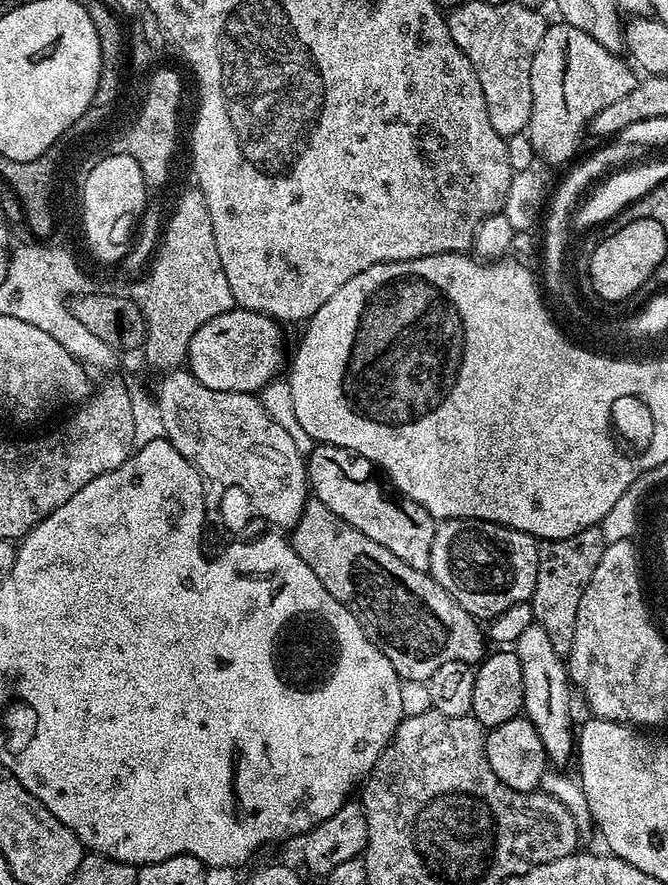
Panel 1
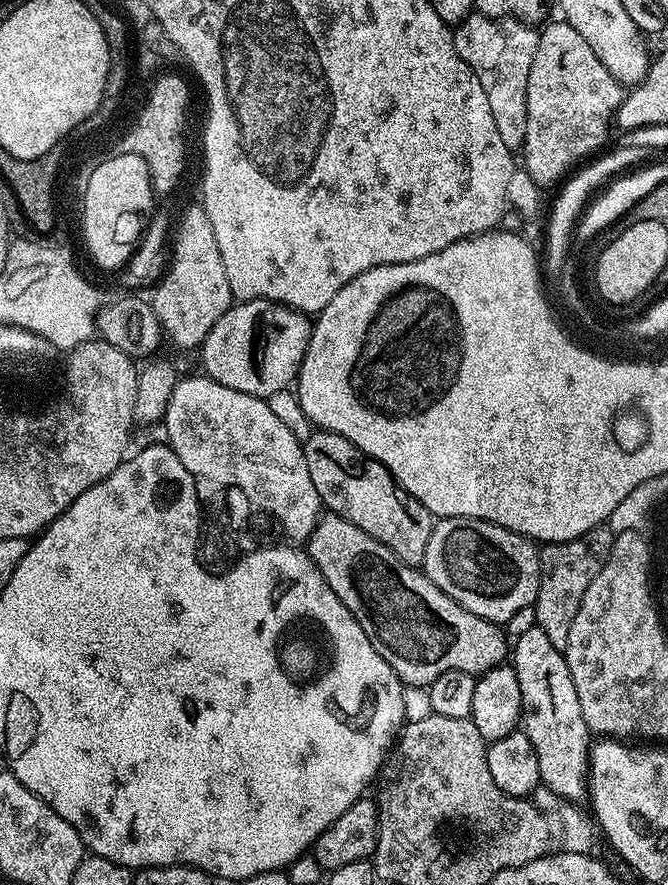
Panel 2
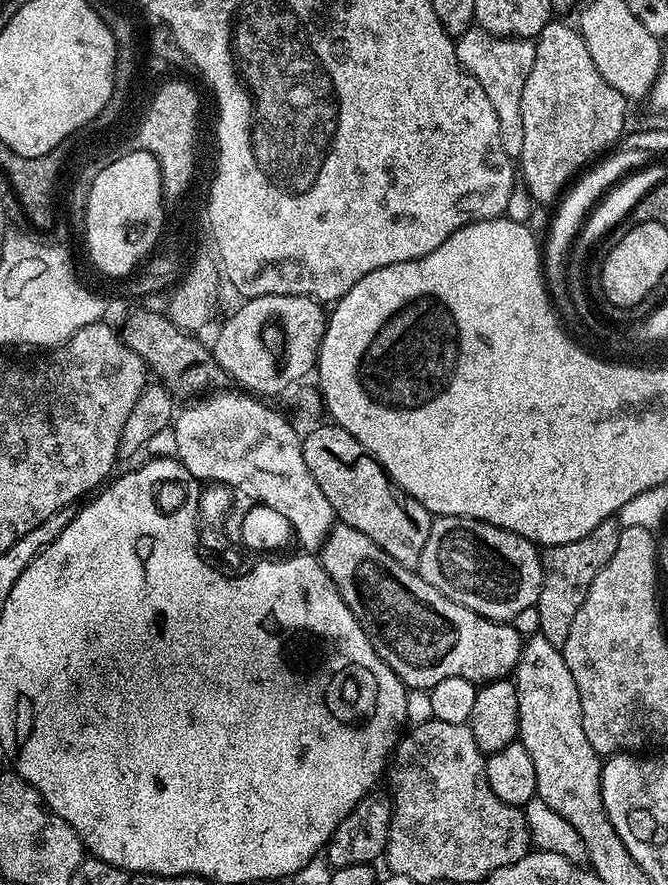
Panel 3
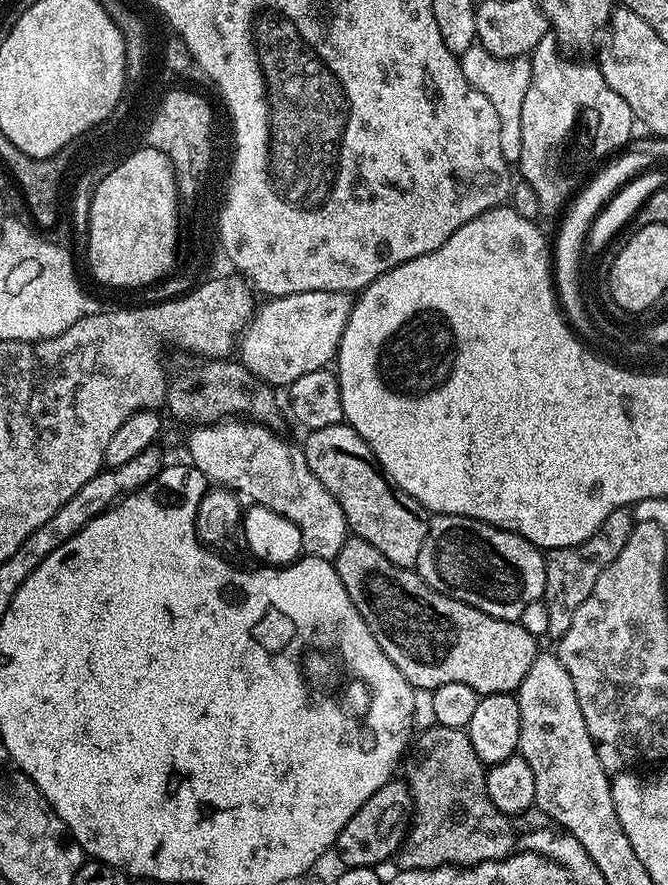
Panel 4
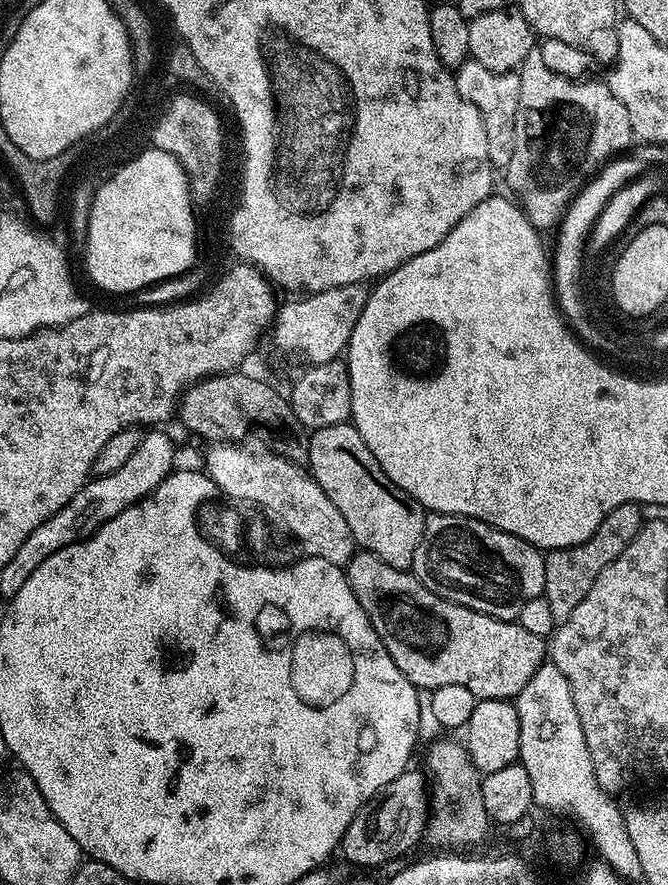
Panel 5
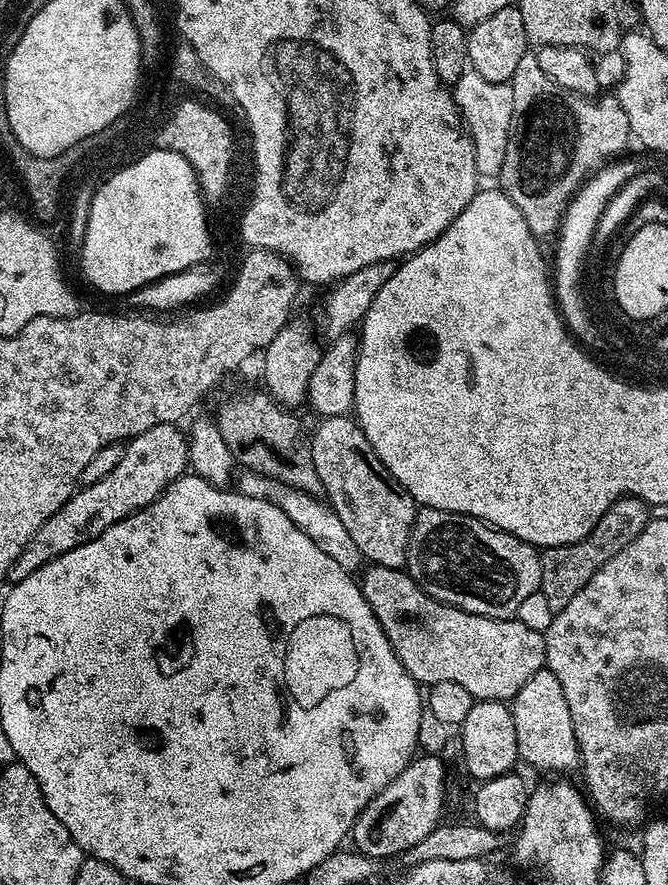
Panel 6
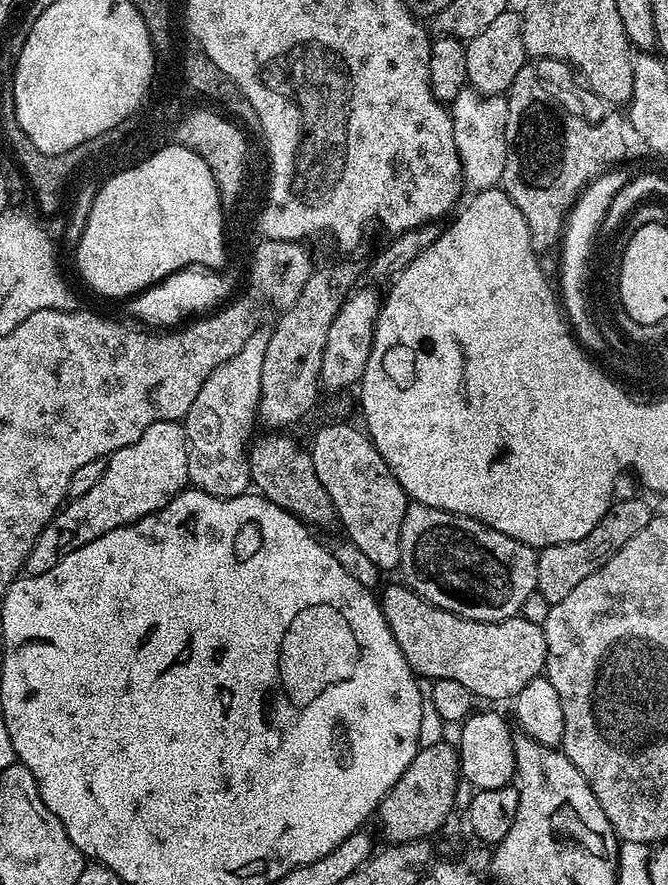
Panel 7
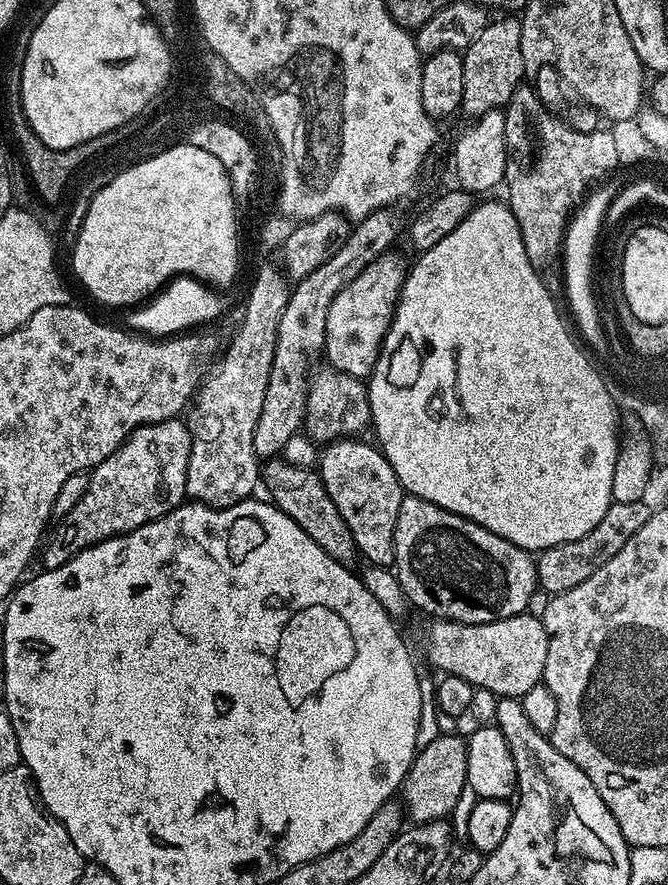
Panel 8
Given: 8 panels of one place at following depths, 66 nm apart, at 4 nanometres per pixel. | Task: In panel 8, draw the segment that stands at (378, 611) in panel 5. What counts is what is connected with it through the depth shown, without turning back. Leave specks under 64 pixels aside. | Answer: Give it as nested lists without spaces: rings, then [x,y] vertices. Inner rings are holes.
[[[521,614],[489,624],[463,624],[439,618],[431,622],[424,652],[440,674],[464,678],[474,689],[485,688],[496,698],[522,698],[543,681],[548,639],[541,617]]]

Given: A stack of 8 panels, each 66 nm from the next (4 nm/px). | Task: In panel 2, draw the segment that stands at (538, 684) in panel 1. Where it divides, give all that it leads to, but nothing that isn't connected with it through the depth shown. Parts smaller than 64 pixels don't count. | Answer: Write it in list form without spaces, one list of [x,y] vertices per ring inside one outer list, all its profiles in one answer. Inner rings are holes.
[[[534,627],[515,637],[510,663],[518,674],[518,686],[522,686],[522,730],[530,738],[530,746],[534,746],[534,754],[538,754],[541,785],[567,800],[583,801],[588,796],[590,733],[586,718],[582,718],[582,706],[578,706],[578,690],[574,690],[574,678],[570,678],[564,654],[540,628]]]

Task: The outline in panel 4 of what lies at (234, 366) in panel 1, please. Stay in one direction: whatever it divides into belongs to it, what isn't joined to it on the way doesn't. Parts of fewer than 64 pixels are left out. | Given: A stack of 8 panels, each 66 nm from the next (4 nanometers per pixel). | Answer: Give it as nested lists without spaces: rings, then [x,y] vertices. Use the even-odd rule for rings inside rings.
[[[310,290],[302,294],[273,296],[255,309],[238,337],[239,363],[269,386],[293,384],[302,374],[310,374],[333,363],[336,347],[352,313],[353,297],[347,292]]]

